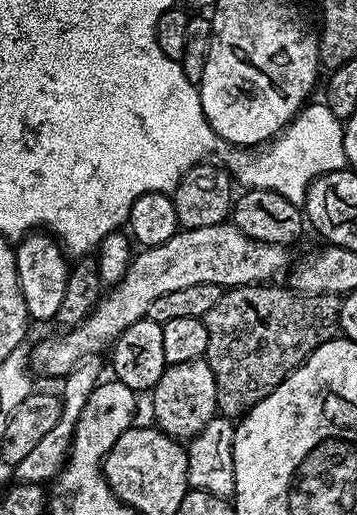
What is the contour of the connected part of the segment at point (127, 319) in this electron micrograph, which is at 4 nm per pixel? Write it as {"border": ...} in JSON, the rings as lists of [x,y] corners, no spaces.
{"border":[[[229,221],[212,224],[212,228],[179,229],[178,234],[172,236],[172,240],[166,241],[165,244],[139,249],[131,257],[130,266],[124,272],[122,279],[113,283],[103,293],[98,305],[90,311],[89,316],[80,325],[71,326],[65,332],[58,332],[62,334],[56,335],[55,338],[46,338],[43,342],[36,343],[34,350],[32,346],[28,354],[29,365],[35,375],[47,374],[50,378],[58,378],[57,380],[65,379],[66,375],[71,374],[81,362],[98,356],[94,354],[100,353],[102,349],[105,351],[122,335],[124,328],[128,328],[132,324],[136,324],[136,320],[146,317],[148,304],[152,304],[152,300],[164,296],[164,292],[177,292],[180,288],[192,288],[192,284],[216,284],[223,288],[266,284],[277,279],[274,277],[282,269],[285,271],[291,265],[290,253],[291,251],[285,246],[264,244],[244,236],[244,232],[240,232]]]}

